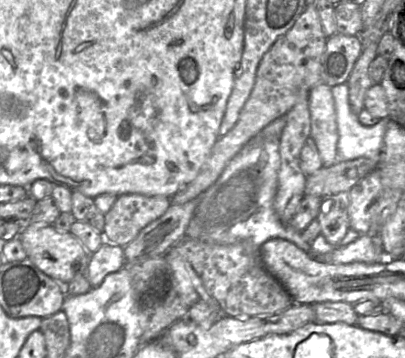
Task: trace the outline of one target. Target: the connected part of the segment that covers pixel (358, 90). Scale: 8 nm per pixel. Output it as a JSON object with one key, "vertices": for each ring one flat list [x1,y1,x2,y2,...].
{"vertices":[[367,43,365,45,346,82,349,93,349,104,356,115,364,108,364,98,367,89,374,84,368,75,368,66,377,55,377,44]]}

